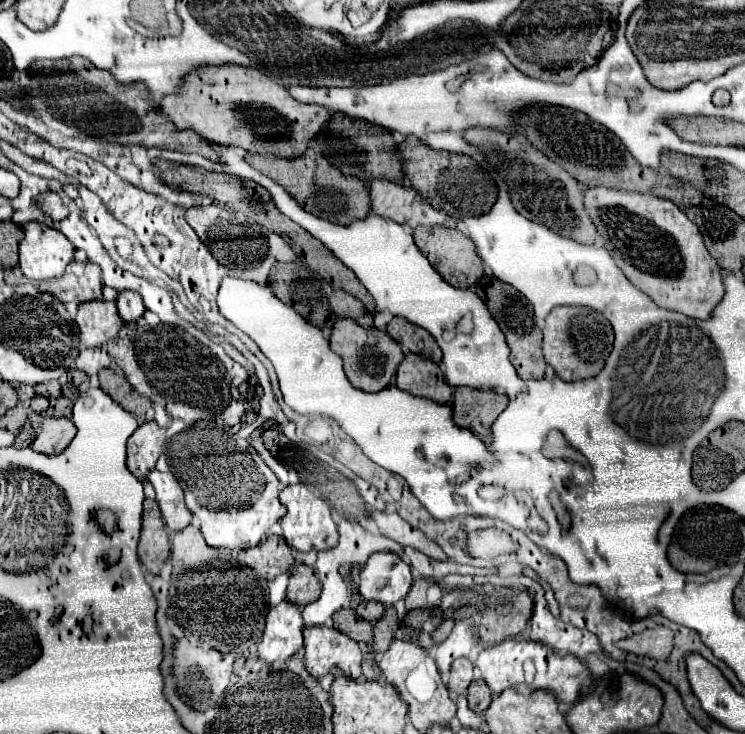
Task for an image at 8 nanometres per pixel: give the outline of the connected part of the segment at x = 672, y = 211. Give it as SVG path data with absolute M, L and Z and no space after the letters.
M588 187L584 191L584 207L612 259L634 287L662 309L678 311L694 319L708 319L724 295L720 267L704 247L696 223L678 205L650 193Z

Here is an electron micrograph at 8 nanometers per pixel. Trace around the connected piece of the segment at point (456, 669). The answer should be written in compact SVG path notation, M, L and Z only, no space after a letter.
M456 659L450 669L448 689L458 695L464 693L468 689L468 685L472 683L472 671L474 671L474 665L468 659Z

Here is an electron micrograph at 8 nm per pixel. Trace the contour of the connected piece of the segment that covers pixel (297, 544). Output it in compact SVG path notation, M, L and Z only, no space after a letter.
M294 483L294 485L284 487L280 493L280 501L288 509L286 515L280 519L280 525L284 531L284 539L292 549L320 551L320 549L334 547L338 543L338 531L336 531L336 523L332 521L332 513L330 513L328 503L324 499L320 499L318 495L314 495L306 485Z

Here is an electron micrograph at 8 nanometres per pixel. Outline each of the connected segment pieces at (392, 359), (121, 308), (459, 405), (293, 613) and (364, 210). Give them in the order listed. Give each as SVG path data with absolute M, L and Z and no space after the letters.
M336 319L330 333L330 349L342 357L346 377L354 387L362 391L380 391L388 387L392 383L398 363L404 357L402 347L394 339L390 339L386 331L380 331L376 327L364 329L352 319Z
M120 291L116 297L116 307L120 317L130 323L130 321L138 321L144 313L144 303L142 297L134 291Z
M454 387L454 421L460 427L470 429L482 441L492 439L490 425L506 409L506 405L506 395L472 387Z
M288 599L268 611L264 633L258 641L258 655L266 663L282 663L302 647L300 607Z
M306 149L304 155L294 157L294 159L282 159L282 157L262 157L262 155L254 155L248 153L246 161L258 169L260 173L264 173L266 177L270 177L272 181L276 181L278 185L282 185L294 199L296 203L322 219L328 219L332 223L340 223L340 225L348 225L356 219L364 219L370 211L368 207L368 187L364 181L360 181L358 177L348 177L342 175L340 169L336 169L334 165L330 165L320 153L316 153L314 149Z

